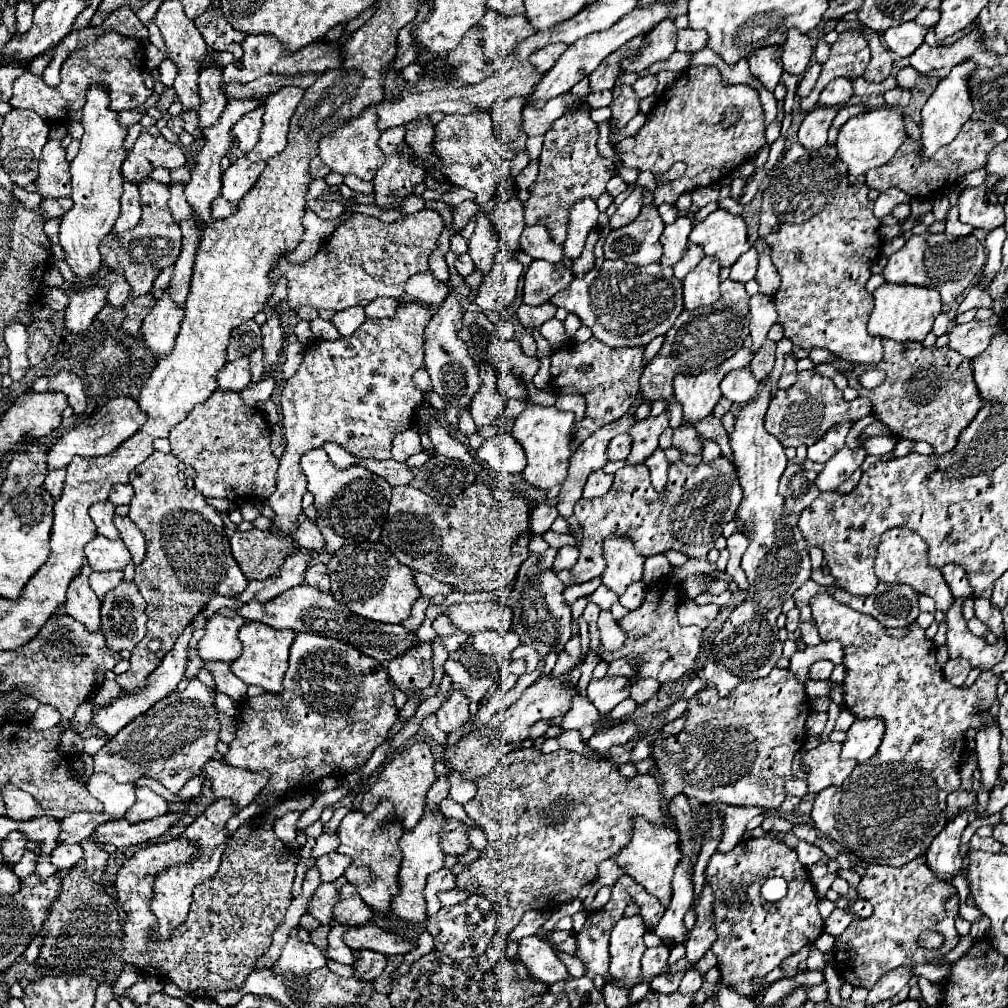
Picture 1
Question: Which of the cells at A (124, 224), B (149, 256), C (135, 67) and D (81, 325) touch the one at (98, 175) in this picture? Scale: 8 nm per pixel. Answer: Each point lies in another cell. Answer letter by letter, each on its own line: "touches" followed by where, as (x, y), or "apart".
A: touches (119, 205)
B: touches (99, 245)
C: touches (107, 96)
D: touches (79, 287)

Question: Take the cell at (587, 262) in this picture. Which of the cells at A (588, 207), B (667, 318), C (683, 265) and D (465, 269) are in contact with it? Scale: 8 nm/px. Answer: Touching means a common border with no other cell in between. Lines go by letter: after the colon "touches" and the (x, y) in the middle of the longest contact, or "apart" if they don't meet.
A: touches (584, 242)
B: touches (584, 275)
C: apart
D: apart

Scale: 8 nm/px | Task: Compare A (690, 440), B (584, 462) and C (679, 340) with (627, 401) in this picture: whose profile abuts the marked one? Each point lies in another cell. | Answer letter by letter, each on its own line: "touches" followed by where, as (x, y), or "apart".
A: apart
B: touches (600, 427)
C: touches (639, 379)

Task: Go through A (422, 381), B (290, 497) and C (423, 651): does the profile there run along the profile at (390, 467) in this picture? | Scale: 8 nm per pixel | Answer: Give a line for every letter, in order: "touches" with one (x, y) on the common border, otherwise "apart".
A: apart
B: touches (374, 457)
C: apart

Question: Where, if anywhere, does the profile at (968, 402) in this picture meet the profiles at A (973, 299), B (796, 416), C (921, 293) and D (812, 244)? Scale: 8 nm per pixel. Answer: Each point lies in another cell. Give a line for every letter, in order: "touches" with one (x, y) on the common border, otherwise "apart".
A: apart
B: touches (868, 399)
C: touches (901, 341)
D: touches (882, 354)

